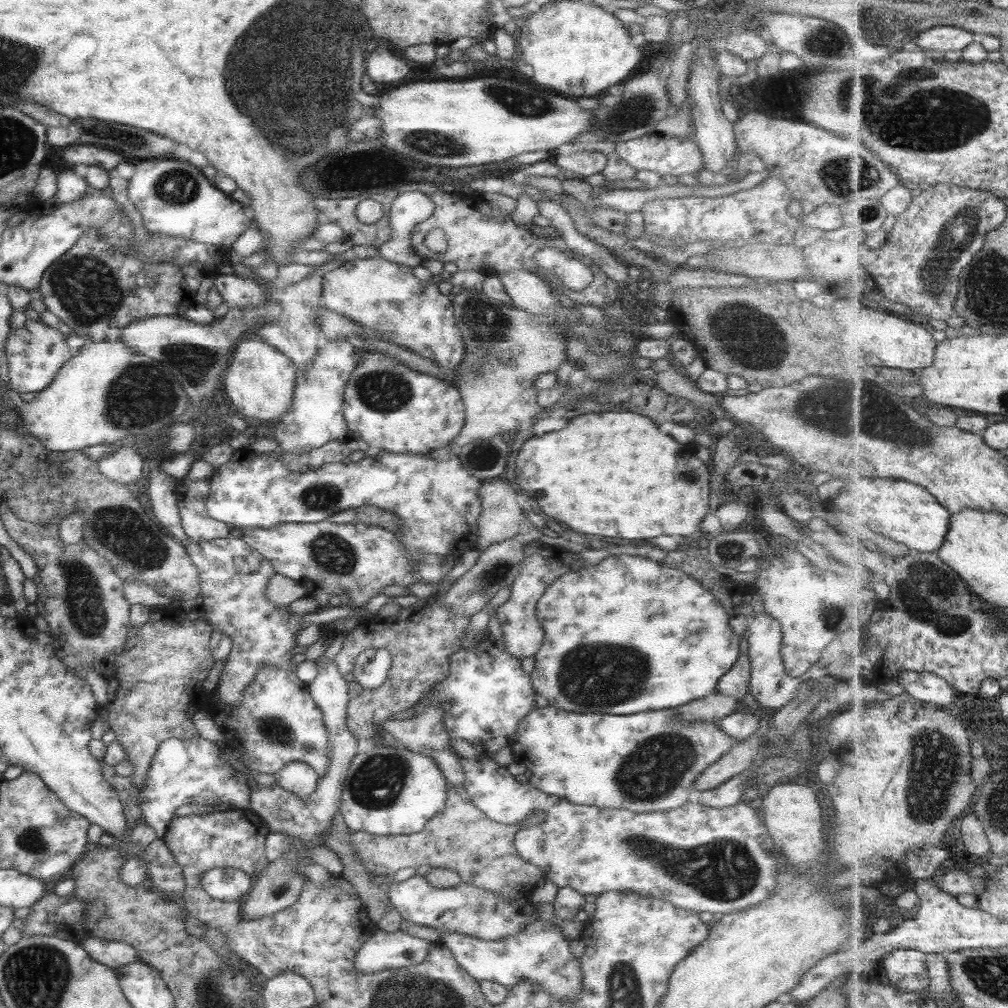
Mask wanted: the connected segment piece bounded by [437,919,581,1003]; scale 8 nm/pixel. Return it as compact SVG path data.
M545 920L528 922L518 933L494 941L453 932L439 934L437 941L450 950L455 962L477 982L490 981L508 990L520 981L529 981L551 994L555 1002L563 1003L576 1000L581 989L580 966L578 958L569 951L569 940L557 926Z

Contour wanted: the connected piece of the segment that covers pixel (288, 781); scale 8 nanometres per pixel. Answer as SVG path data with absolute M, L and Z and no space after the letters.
M288 762L273 774L279 788L296 794L299 798L311 794L317 786L318 774L302 762Z

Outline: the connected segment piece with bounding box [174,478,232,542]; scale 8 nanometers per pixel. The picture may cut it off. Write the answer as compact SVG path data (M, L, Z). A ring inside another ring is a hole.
M188 478L178 480L174 496L182 532L189 540L207 542L232 534L229 525L217 522L205 514L205 502L209 496L207 480L194 481Z

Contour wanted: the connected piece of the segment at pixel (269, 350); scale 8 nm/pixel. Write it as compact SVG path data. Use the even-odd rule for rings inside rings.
M249 331L233 347L223 374L223 392L231 403L231 410L246 419L271 423L275 417L284 415L293 400L295 368L284 354L265 344L255 333Z

